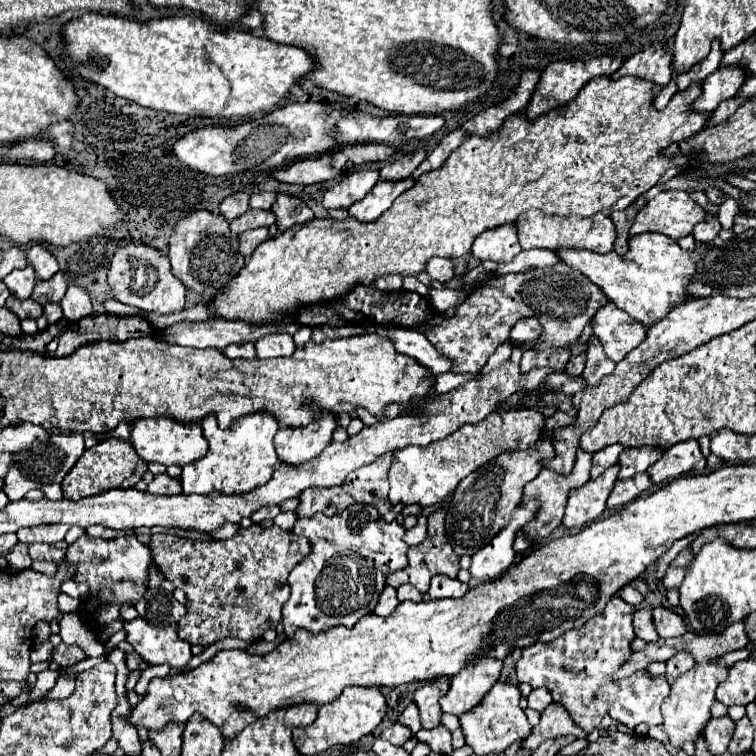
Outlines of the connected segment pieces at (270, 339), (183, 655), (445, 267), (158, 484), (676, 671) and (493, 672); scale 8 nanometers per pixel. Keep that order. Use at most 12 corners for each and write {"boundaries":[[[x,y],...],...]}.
{"boundaries":[[[288,333],[266,335],[256,341],[260,359],[292,355],[294,339]],[[142,617],[124,621],[132,649],[150,665],[182,669],[190,643],[176,625],[154,627]],[[432,257],[426,273],[436,281],[446,283],[454,277],[452,261]],[[164,473],[148,483],[152,495],[182,493],[180,479]],[[686,651],[666,661],[668,683],[692,667],[694,657]],[[476,657],[452,677],[440,699],[462,715],[480,703],[502,671],[502,661]]]}

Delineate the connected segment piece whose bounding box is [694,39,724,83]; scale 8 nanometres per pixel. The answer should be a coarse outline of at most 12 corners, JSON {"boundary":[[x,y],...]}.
{"boundary":[[712,41],[712,51],[700,63],[694,81],[706,79],[720,67],[724,51],[720,41]]}

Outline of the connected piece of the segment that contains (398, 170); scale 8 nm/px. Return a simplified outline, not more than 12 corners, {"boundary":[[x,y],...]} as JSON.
{"boundary":[[424,149],[380,169],[380,179],[406,179],[424,161]]}

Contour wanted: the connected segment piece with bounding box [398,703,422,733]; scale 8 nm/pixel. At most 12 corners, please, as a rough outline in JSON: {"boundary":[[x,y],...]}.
{"boundary":[[416,703],[402,711],[398,717],[402,725],[412,733],[422,729]]}

